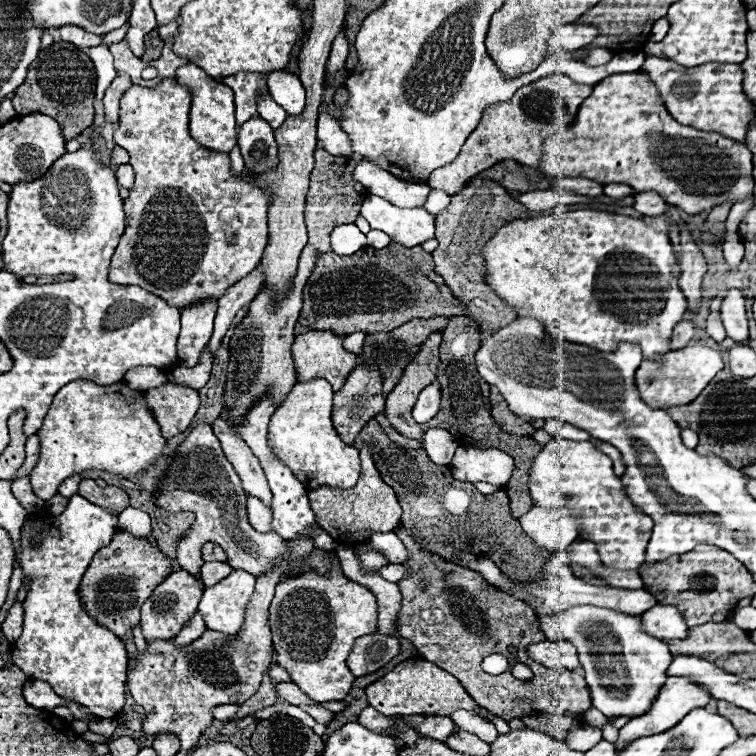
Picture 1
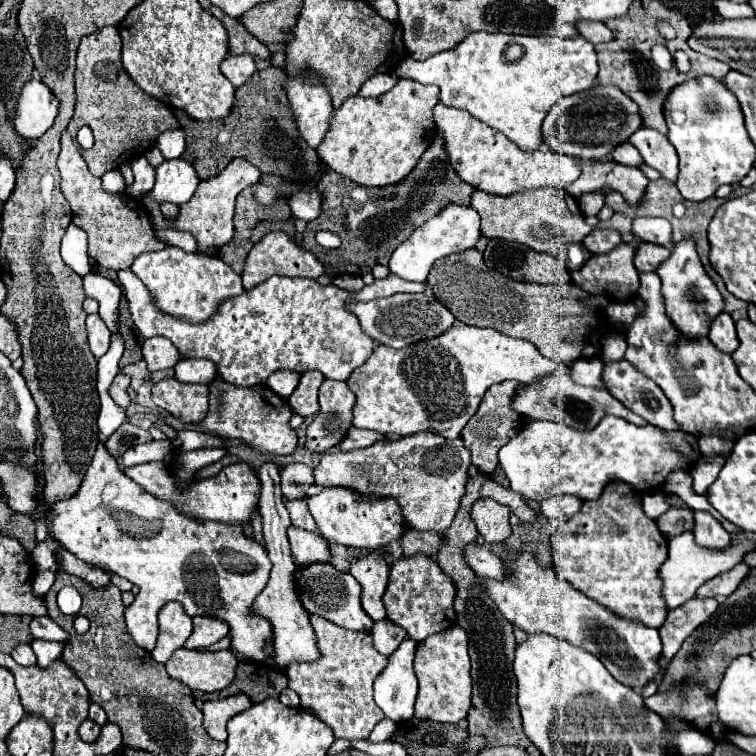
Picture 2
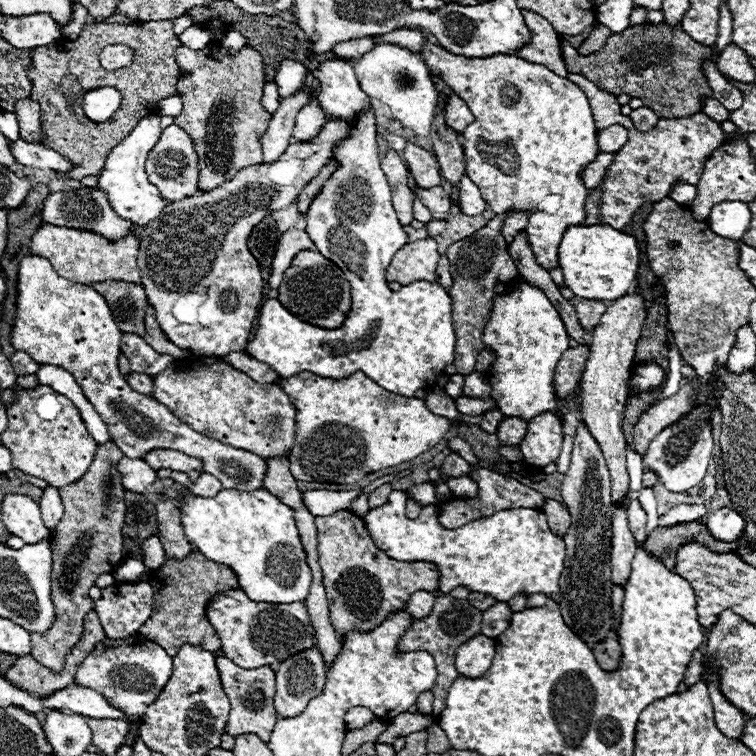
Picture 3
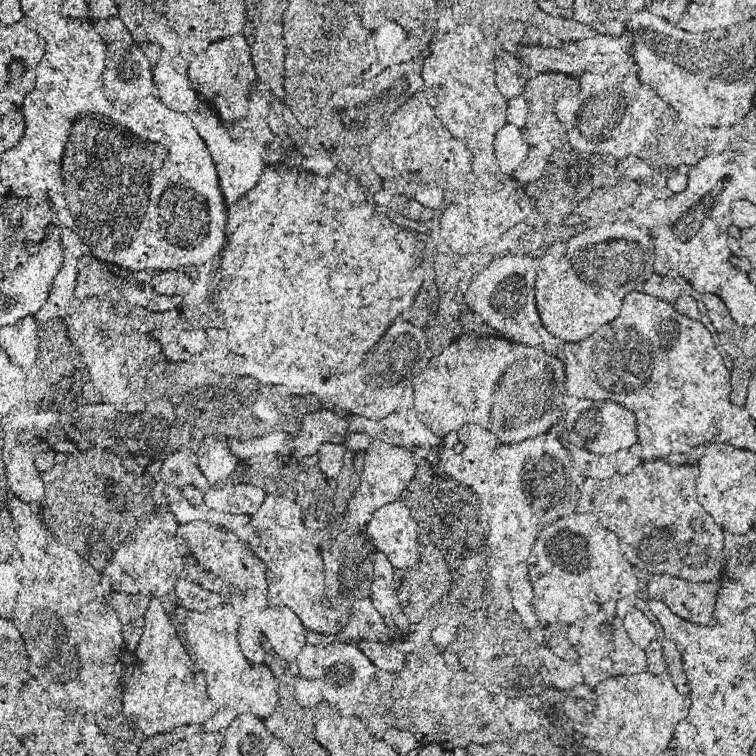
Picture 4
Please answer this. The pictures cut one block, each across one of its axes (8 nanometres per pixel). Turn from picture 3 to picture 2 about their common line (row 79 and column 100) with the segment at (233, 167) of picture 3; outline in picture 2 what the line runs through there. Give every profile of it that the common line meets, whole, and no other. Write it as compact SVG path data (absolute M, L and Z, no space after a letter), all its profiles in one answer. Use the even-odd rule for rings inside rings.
M66 130L62 134L58 170L62 176L62 192L72 208L72 222L88 234L88 256L96 264L118 272L130 268L134 258L142 252L164 250L168 246L156 238L152 222L148 220L148 212L138 198L132 198L128 194L108 194L102 190L100 178L90 174L80 148L74 144L72 136Z

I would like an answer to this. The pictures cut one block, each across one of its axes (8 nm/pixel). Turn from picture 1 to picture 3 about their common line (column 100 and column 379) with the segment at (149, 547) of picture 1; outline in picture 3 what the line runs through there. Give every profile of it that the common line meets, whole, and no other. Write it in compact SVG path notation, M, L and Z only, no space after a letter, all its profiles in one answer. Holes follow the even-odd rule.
M348 510L316 518L318 528L318 562L324 574L330 622L338 636L348 632L370 632L380 626L390 612L404 610L414 590L438 588L438 566L434 562L400 562L386 556L374 546L364 520ZM348 574L350 576L344 576Z

